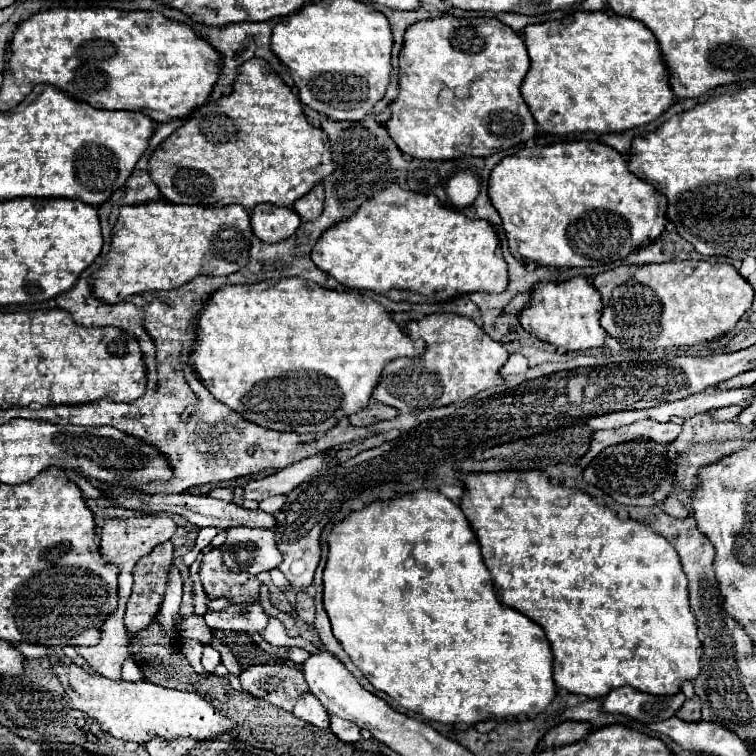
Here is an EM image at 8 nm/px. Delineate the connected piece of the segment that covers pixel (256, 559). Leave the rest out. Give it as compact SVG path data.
M229 528L223 562L235 572L259 574L281 564L281 552L275 546L275 532L263 528Z

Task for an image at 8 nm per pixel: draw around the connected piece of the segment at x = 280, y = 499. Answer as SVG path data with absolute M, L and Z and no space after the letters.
M276 495L269 497L259 504L259 508L271 514L279 511L286 502L286 495Z

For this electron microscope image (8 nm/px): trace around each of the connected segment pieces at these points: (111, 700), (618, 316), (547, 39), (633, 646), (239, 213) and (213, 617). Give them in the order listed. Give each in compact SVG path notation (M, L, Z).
M53 666L53 674L61 680L71 706L83 710L87 716L99 720L101 728L121 740L137 742L145 746L155 736L163 740L175 738L193 738L193 740L215 740L223 734L229 734L235 728L231 718L223 716L209 702L205 702L195 692L183 690L167 690L163 686L143 682L125 682L125 680L109 680L101 674L89 674L83 668L71 666Z
M663 262L619 266L593 278L603 298L601 326L627 350L665 350L711 342L735 328L751 308L755 290L731 264Z
M575 12L569 22L549 20L531 24L521 34L531 58L531 70L523 80L521 94L541 132L557 136L571 132L619 134L657 120L677 102L669 86L663 54L659 54L659 42L653 32L637 20L613 12Z
M483 472L483 474L465 474L461 476L465 482L465 496L461 498L461 510L471 522L473 532L479 538L481 552L485 558L485 566L489 568L493 576L494 588L498 600L519 610L521 614L529 614L531 620L535 620L539 626L543 626L553 654L555 654L555 668L553 668L553 678L559 688L569 690L571 694L585 696L587 700L601 700L605 698L611 690L621 688L621 686L633 686L639 692L655 694L655 696L675 696L681 692L681 684L687 680L695 680L701 672L701 642L697 638L697 622L695 616L691 614L689 608L689 592L687 592L687 578L681 572L679 556L675 548L663 540L657 532L653 532L649 526L637 522L637 520L619 520L615 512L611 512L605 506L599 506L589 494L563 488L557 484L551 484L549 478L539 472Z
M171 202L121 206L117 224L113 228L113 244L107 254L107 264L97 272L97 278L93 280L93 294L107 304L117 304L133 294L179 288L201 274L229 276L247 266L251 236L253 236L251 220L243 206L205 208L205 206L177 206Z
M255 598L251 604L245 604L245 608L243 604L235 604L223 610L207 610L203 618L213 630L243 630L261 634L267 626L259 598Z

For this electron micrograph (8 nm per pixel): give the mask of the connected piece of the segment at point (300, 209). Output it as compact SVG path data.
M317 184L307 196L303 196L301 200L297 200L297 202L293 204L293 208L295 208L295 212L301 216L303 222L313 222L313 220L317 220L317 218L321 216L321 212L323 212L323 200L325 200L325 196L323 196L323 186Z

